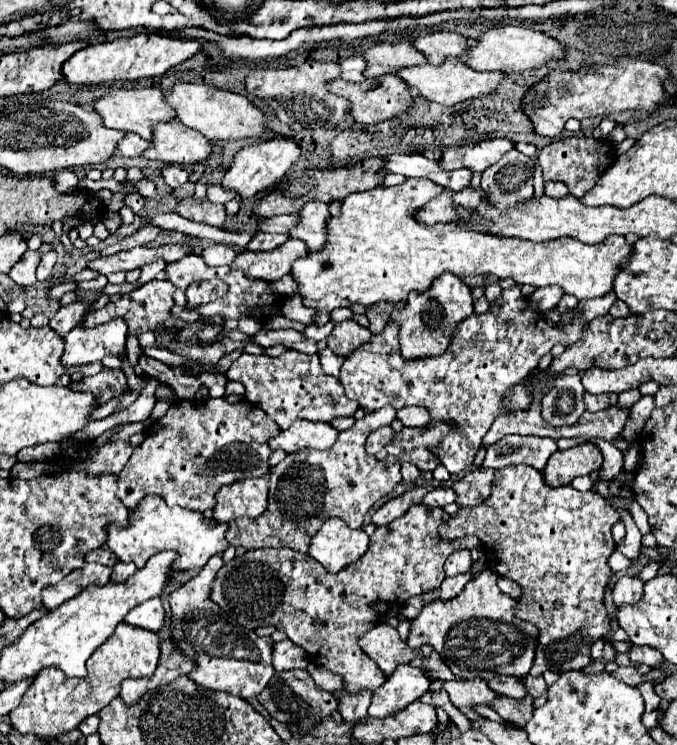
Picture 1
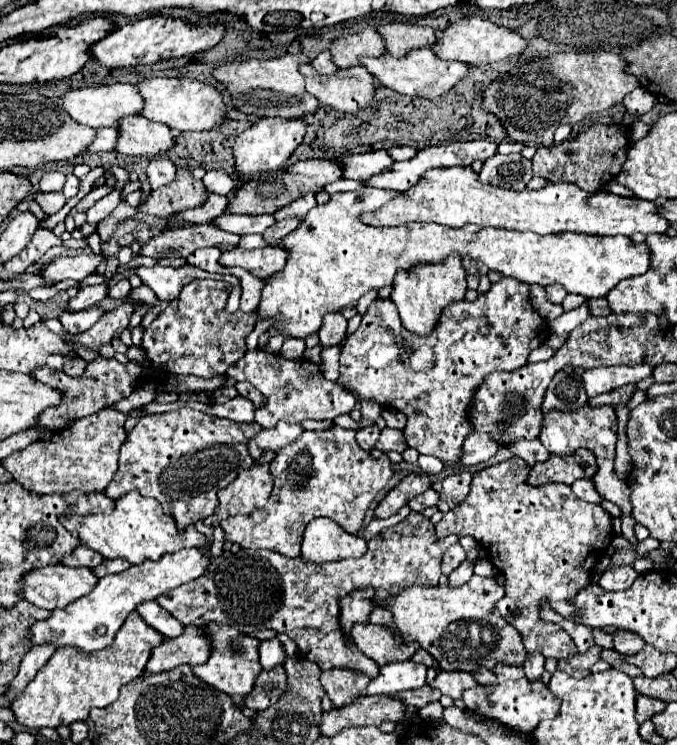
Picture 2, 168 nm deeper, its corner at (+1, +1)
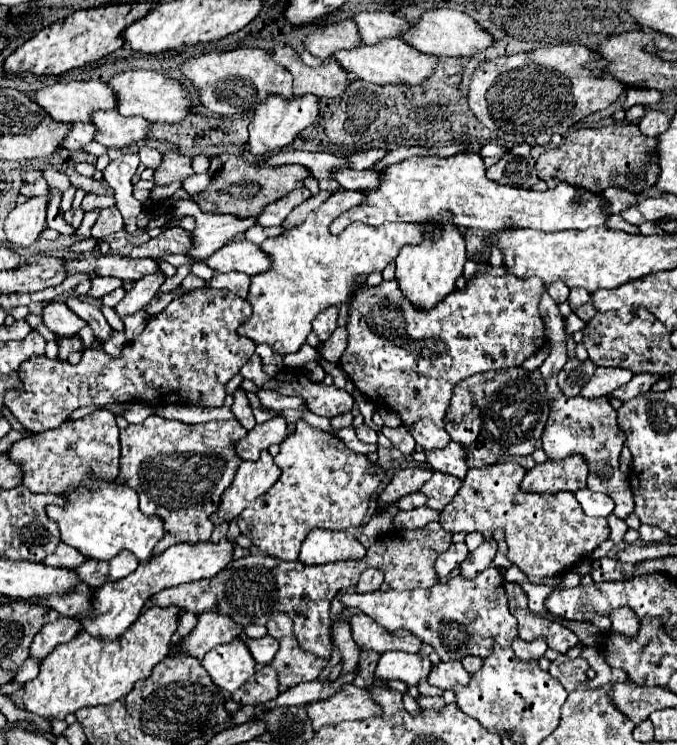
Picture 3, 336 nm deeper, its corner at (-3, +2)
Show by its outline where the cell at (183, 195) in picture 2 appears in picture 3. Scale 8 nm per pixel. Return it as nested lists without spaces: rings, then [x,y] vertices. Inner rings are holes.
[[[177,149],[163,151],[163,163],[155,171],[155,185],[169,185],[175,179],[183,181],[193,173],[191,159]]]

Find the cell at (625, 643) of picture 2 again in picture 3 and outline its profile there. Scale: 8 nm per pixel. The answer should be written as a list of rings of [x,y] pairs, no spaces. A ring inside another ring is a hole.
[[[619,607],[611,611],[609,617],[613,623],[613,631],[619,631],[623,635],[635,635],[635,631],[639,631],[639,619],[631,611],[631,607]]]

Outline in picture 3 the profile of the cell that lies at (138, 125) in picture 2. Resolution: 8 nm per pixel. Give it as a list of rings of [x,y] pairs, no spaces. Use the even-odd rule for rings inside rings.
[[[115,109],[91,113],[91,123],[97,129],[95,139],[103,147],[129,147],[143,141],[149,131],[149,123],[145,119],[123,117],[115,113]]]

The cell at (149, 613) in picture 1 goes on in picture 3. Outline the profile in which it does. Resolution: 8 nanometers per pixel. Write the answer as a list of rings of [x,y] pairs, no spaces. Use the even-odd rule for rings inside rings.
[[[187,611],[181,613],[181,615],[179,615],[179,625],[177,625],[177,643],[179,643],[181,639],[185,639],[195,625],[197,625],[197,617],[195,617],[193,613],[187,613]]]

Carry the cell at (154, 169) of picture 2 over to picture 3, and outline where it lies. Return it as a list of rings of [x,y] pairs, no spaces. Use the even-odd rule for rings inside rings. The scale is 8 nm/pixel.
[[[139,145],[139,159],[141,159],[141,163],[143,165],[147,165],[147,167],[159,167],[159,163],[163,161],[161,159],[161,153],[157,151],[157,149],[153,149],[153,147],[145,147],[145,145]]]

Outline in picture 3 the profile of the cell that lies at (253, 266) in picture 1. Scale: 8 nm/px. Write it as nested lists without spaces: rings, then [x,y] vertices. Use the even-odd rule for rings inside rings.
[[[237,239],[217,249],[205,263],[217,273],[239,271],[245,275],[257,275],[267,271],[269,255],[263,255],[263,251],[259,251],[255,243],[247,239]]]

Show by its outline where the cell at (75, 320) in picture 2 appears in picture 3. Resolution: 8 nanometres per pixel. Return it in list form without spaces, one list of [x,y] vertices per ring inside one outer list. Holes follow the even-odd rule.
[[[51,301],[49,305],[45,305],[41,317],[43,325],[59,337],[73,337],[79,333],[81,327],[87,325],[63,301]]]

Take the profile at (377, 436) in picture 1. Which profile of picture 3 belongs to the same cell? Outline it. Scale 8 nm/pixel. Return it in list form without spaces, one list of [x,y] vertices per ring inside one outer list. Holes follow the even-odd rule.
[[[363,423],[361,427],[357,427],[355,433],[357,433],[357,437],[359,437],[363,443],[373,443],[373,445],[377,443],[377,433],[375,433],[369,425],[365,425],[365,423]]]

